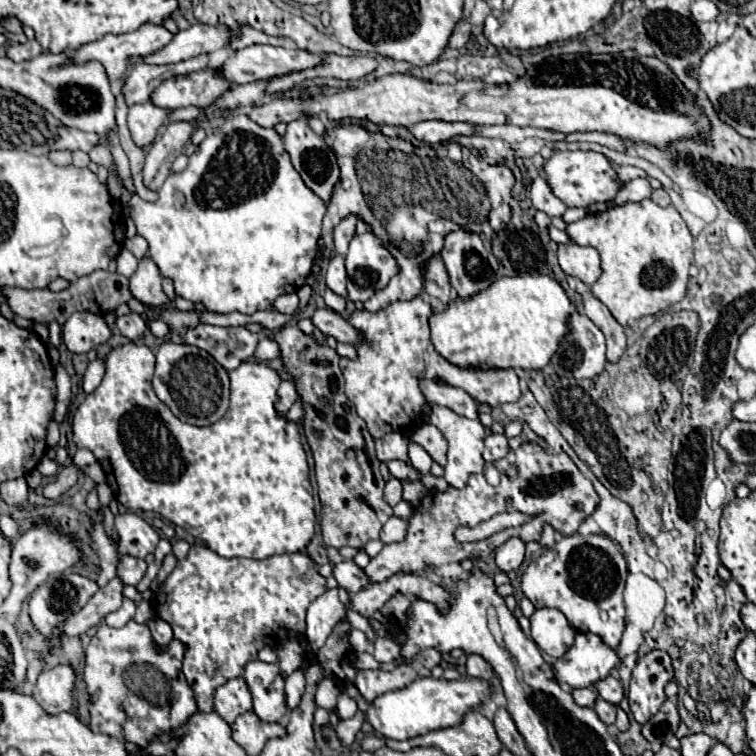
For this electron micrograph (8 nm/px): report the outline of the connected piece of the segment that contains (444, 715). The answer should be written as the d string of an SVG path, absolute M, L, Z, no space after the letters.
M415 679L403 689L383 693L373 699L367 709L367 721L373 725L375 733L381 733L389 739L409 739L421 733L459 725L465 713L477 707L483 699L491 695L493 687L483 679L463 679L463 681L445 681L445 679Z

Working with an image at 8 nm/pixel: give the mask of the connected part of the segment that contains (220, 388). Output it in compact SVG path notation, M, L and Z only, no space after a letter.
M165 341L155 353L155 359L153 389L177 419L189 425L207 427L225 415L229 407L229 377L207 351L197 349L195 345Z

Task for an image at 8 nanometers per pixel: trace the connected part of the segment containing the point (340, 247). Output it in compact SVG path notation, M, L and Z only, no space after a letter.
M349 215L349 217L345 217L345 219L333 229L333 243L335 243L335 251L337 251L339 255L345 255L345 253L347 253L349 241L355 237L355 223L357 223L357 217Z

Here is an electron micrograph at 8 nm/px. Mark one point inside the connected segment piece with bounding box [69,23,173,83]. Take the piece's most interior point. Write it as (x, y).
(113, 51)

